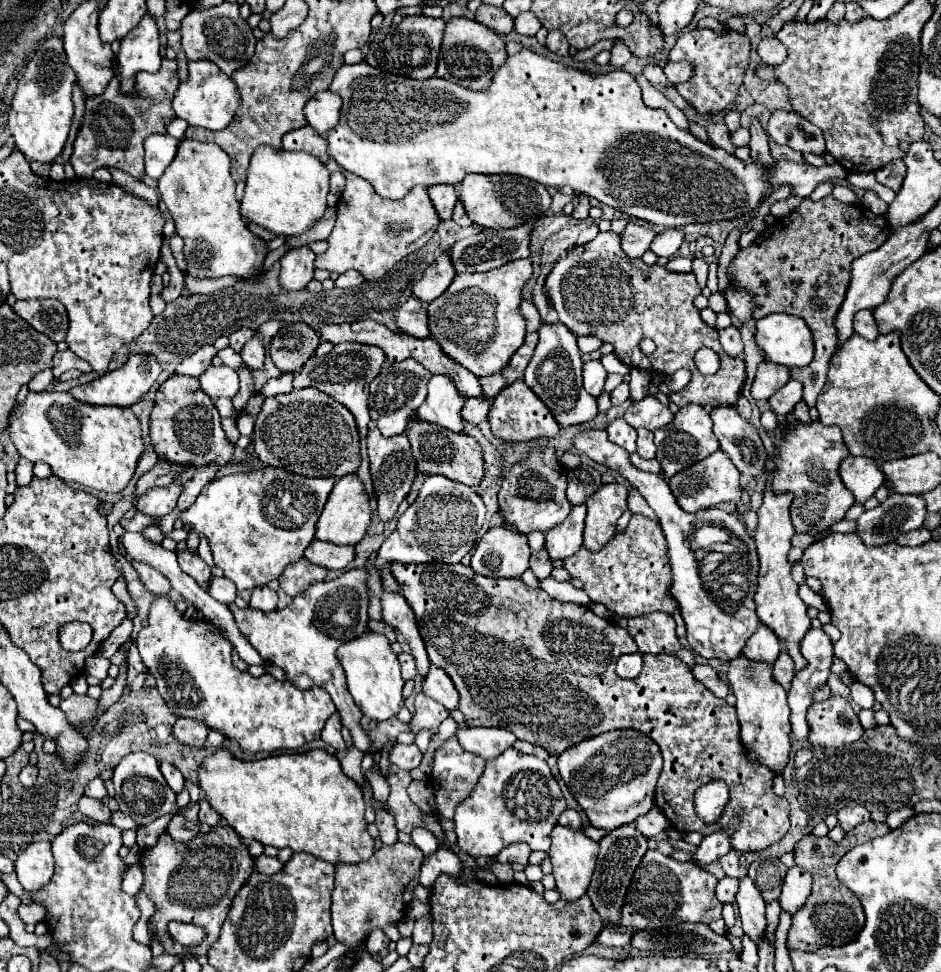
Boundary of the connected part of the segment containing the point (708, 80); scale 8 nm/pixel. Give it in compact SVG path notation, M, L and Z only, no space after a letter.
M709 28L685 32L677 40L677 44L669 50L669 60L693 64L693 76L687 82L677 84L675 86L677 92L685 98L687 104L691 104L697 110L699 116L715 118L735 102L739 88L743 86L745 70L749 66L749 52L751 52L749 38L733 30L725 34L717 34Z

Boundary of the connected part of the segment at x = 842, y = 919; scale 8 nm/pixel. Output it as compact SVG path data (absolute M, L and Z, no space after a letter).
M807 834L801 838L793 850L797 866L813 866L813 892L807 898L805 906L793 914L793 924L787 936L789 950L815 952L821 946L845 946L857 938L865 924L863 908L857 896L853 896L835 876L835 866L839 858L849 850L849 842L833 842L831 838L817 838Z

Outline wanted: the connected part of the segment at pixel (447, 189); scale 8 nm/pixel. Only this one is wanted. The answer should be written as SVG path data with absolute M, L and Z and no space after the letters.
M437 184L437 186L429 186L427 192L439 218L449 220L453 216L453 208L457 202L457 188L451 184Z

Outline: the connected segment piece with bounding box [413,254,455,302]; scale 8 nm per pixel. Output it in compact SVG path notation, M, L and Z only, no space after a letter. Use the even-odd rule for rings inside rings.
M441 254L423 274L423 278L415 284L413 296L421 302L431 302L439 298L451 284L455 272L447 254Z

